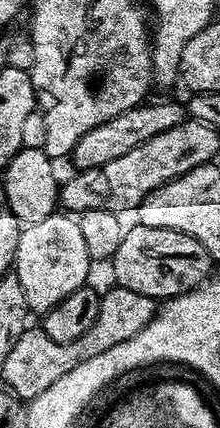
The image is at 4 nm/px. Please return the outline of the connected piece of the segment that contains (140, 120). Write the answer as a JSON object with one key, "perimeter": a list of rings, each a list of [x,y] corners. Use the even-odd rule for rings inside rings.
{"perimeter":[[[146,101],[140,107],[127,109],[127,113],[119,113],[119,117],[111,117],[111,121],[103,121],[103,125],[95,125],[88,133],[83,133],[73,146],[71,160],[77,171],[86,171],[107,165],[107,161],[115,161],[123,157],[123,153],[131,153],[135,145],[143,145],[143,141],[151,141],[157,133],[163,133],[179,125],[187,118],[187,107],[181,103],[152,103]]]}

